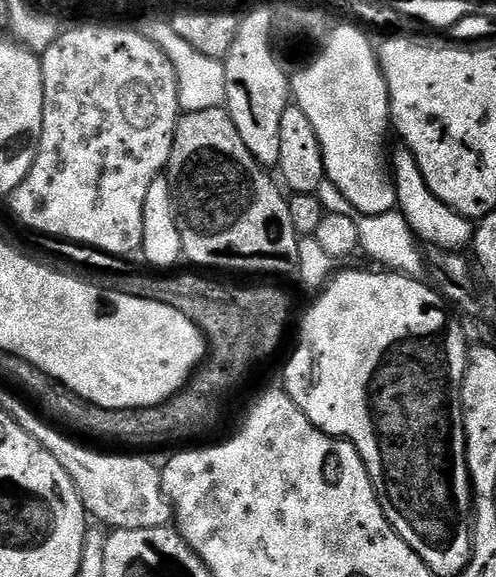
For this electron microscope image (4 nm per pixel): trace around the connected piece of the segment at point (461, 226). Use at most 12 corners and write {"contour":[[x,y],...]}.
{"contour":[[409,148],[392,149],[397,208],[418,241],[472,245],[474,221],[431,194]]}

